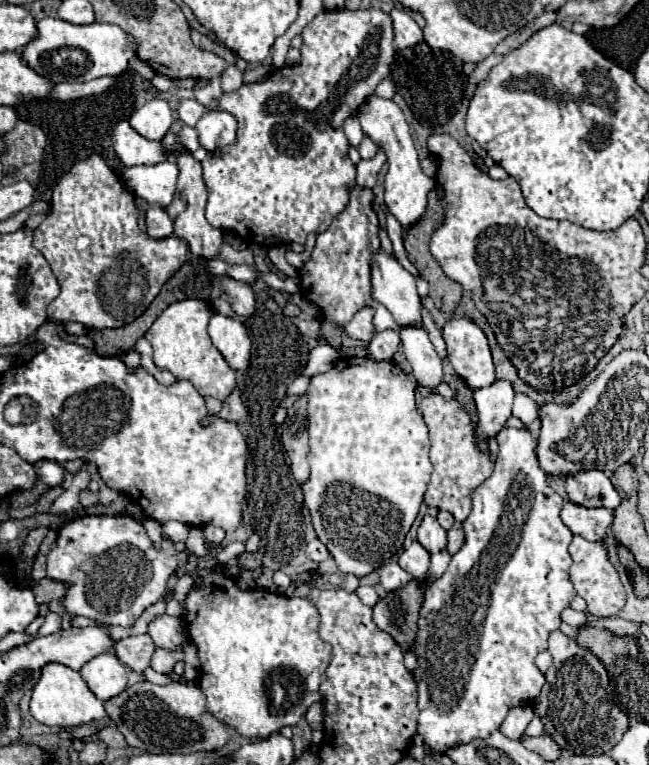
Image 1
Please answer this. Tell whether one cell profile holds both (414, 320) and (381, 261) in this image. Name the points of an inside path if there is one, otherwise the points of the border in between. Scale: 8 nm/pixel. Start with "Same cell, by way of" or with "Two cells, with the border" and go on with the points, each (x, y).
Same cell, by way of (409, 315)

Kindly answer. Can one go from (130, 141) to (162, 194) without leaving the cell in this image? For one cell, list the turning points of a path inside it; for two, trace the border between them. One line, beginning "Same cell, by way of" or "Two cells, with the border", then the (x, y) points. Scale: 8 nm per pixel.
Two cells, with the border (126, 167), (136, 165), (154, 166), (155, 164), (166, 162), (168, 159), (171, 158)

